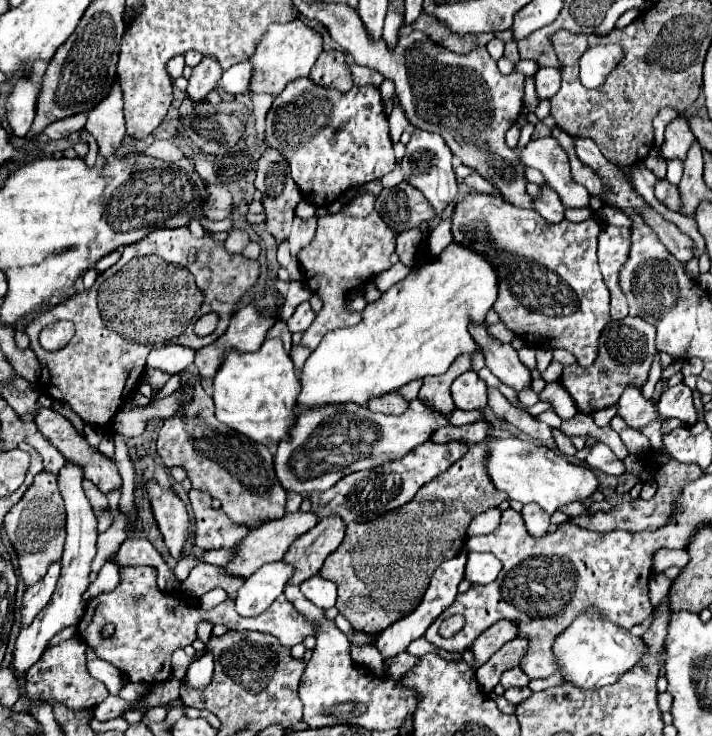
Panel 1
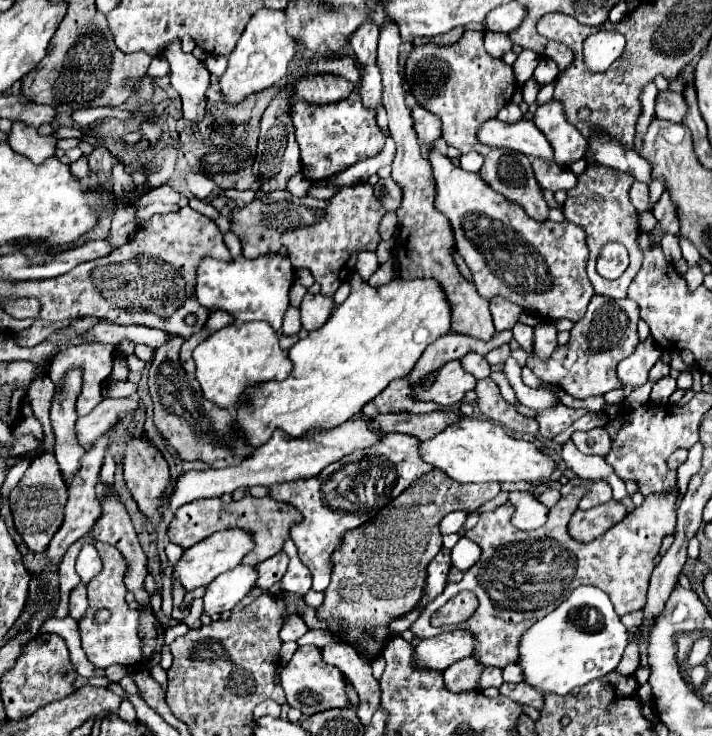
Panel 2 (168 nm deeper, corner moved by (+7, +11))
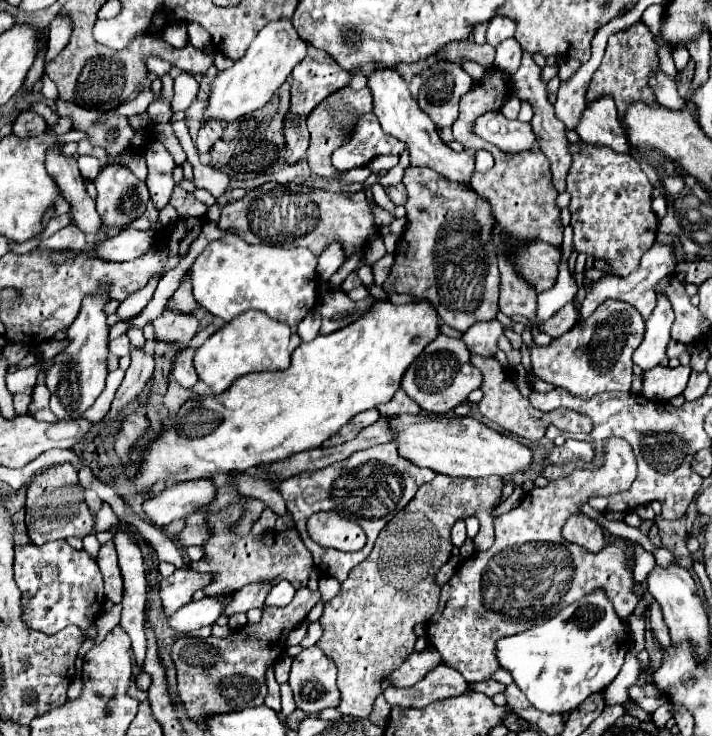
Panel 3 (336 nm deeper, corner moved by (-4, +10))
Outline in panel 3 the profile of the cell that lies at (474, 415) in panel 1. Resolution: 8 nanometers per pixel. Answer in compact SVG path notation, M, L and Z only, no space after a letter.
M399 389L391 401L379 405L377 409L379 409L379 413L385 415L385 417L391 417L391 415L403 415L403 413L417 415L417 413L421 411L419 405L417 405L407 393L403 393L403 389Z

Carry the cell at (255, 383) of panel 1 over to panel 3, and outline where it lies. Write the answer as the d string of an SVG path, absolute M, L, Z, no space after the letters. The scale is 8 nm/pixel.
M247 311L237 315L233 321L217 329L193 357L195 371L199 379L211 387L213 393L223 393L237 377L253 371L279 371L287 369L291 351L289 351L289 327L267 317L263 311Z

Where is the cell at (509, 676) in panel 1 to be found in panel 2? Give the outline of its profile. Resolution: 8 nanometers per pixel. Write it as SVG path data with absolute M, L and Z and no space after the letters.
M486 668L482 672L482 678L480 678L480 688L488 688L488 686L496 686L500 688L502 684L502 668Z

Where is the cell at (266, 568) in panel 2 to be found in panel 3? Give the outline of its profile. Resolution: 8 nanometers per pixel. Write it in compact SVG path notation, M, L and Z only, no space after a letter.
M271 581L271 585L263 585L263 583L255 583L255 585L245 585L241 591L233 593L233 597L225 603L223 613L225 617L233 617L235 613L247 613L253 607L263 607L263 601L267 597L267 593L271 591L271 587L279 583L279 581Z

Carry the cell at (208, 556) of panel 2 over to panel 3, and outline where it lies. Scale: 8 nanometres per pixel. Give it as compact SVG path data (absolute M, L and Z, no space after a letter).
M177 569L171 577L165 577L159 581L159 597L165 615L169 617L175 613L175 609L187 605L197 589L203 589L211 577L201 575L193 569Z

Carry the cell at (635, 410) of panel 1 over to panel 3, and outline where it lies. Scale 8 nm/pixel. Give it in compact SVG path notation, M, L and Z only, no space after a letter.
M659 293L657 305L651 313L651 317L645 321L645 337L639 349L633 353L633 363L639 365L643 371L653 369L655 365L667 365L665 347L671 339L671 325L673 325L673 309L669 299Z

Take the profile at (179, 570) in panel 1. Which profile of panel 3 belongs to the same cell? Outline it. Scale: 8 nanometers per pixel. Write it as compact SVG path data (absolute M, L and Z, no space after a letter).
M115 604L111 609L105 611L96 620L95 625L97 629L96 643L99 644L103 641L106 635L120 623L120 611L122 610L121 604Z

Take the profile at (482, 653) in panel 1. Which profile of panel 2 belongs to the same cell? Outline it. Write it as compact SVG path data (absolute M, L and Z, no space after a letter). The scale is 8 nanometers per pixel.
M454 630L444 632L434 638L426 638L416 646L418 664L432 668L432 670L444 670L450 664L472 656L476 646L476 636L468 630Z

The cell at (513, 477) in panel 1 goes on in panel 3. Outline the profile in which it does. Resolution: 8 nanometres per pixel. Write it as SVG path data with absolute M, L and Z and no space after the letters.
M399 415L387 417L393 441L401 457L417 467L433 469L449 477L489 477L509 475L525 471L531 465L531 449L521 445L517 439L501 435L473 417L445 417L445 415Z

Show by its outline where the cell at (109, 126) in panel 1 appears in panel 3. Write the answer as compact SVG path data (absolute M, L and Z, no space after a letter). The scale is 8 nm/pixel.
M107 165L95 179L97 187L97 213L103 225L123 229L141 217L149 203L147 191L131 191L139 179L123 165Z

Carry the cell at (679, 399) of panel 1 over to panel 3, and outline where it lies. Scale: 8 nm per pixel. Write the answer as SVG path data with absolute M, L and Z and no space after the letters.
M655 367L643 373L643 389L641 395L649 401L669 401L683 393L687 379L691 375L691 367Z

